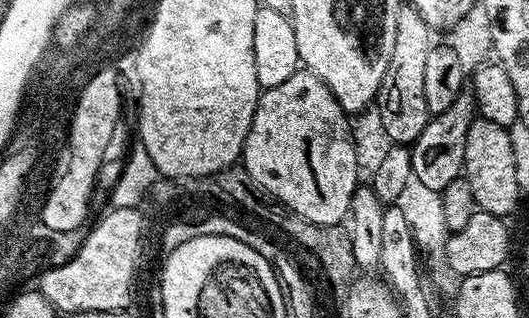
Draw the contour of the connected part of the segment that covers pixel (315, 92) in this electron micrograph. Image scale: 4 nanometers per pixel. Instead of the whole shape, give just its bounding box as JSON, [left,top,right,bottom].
[241,68,360,225]

